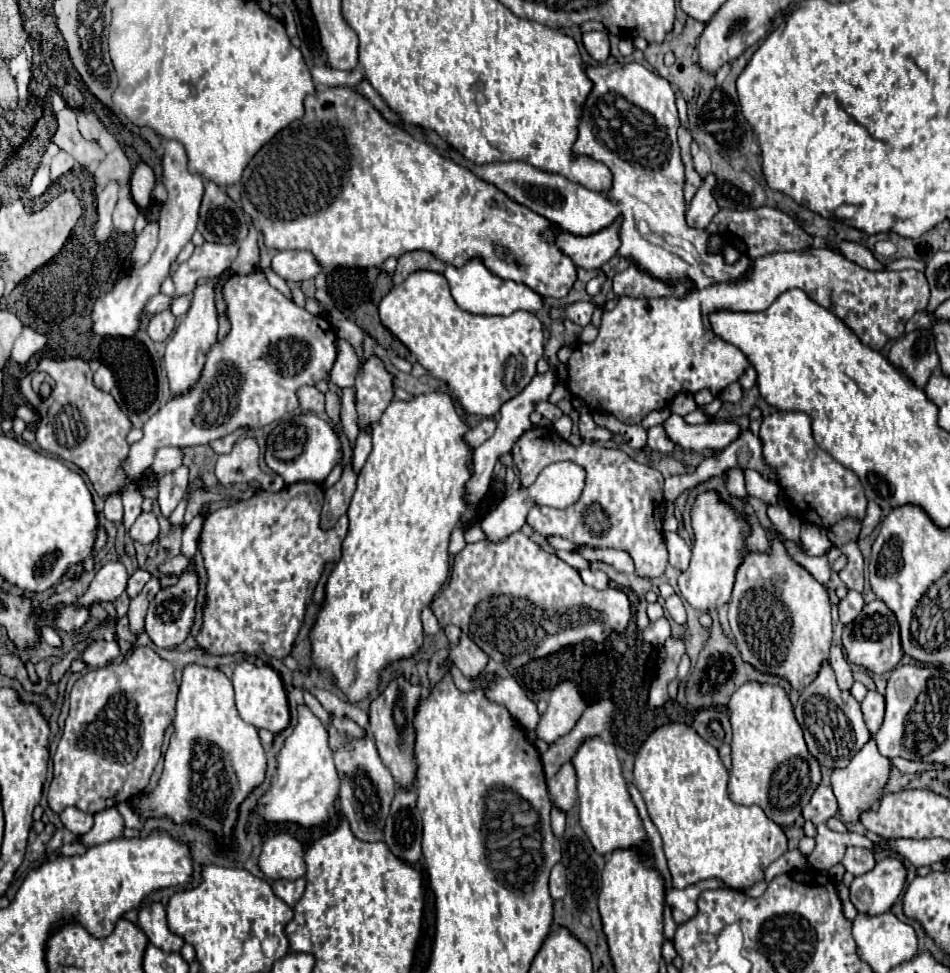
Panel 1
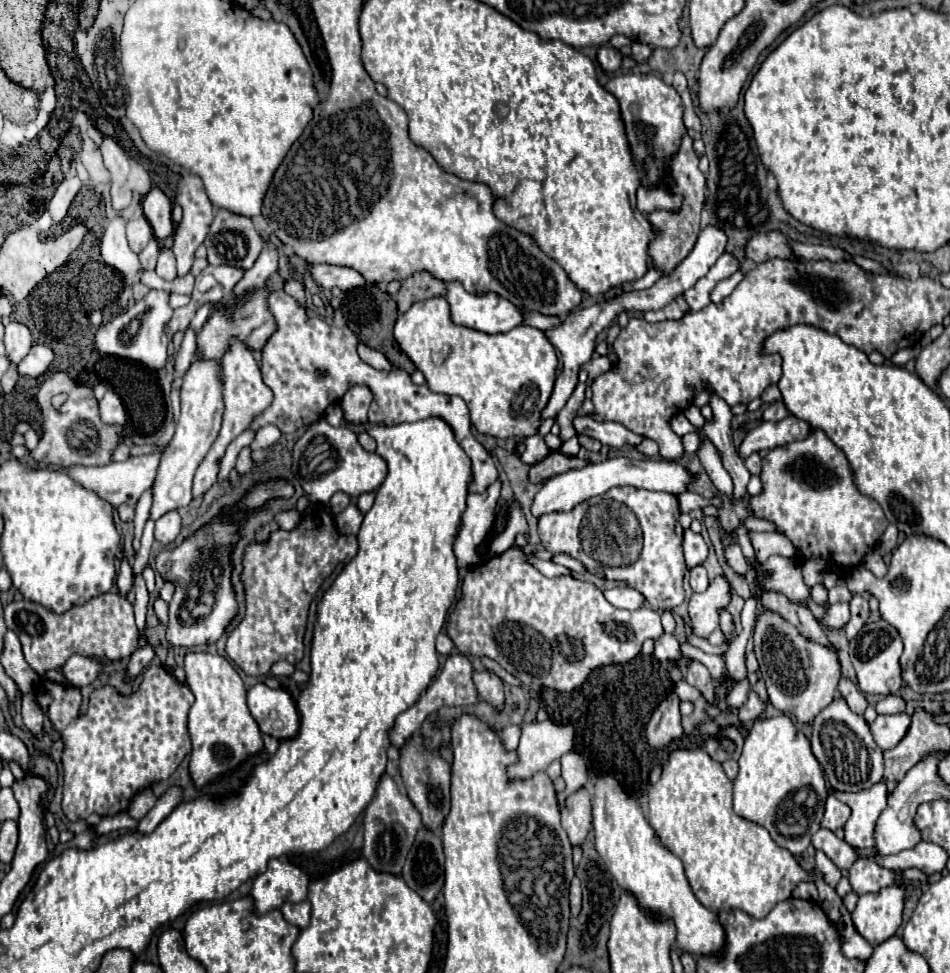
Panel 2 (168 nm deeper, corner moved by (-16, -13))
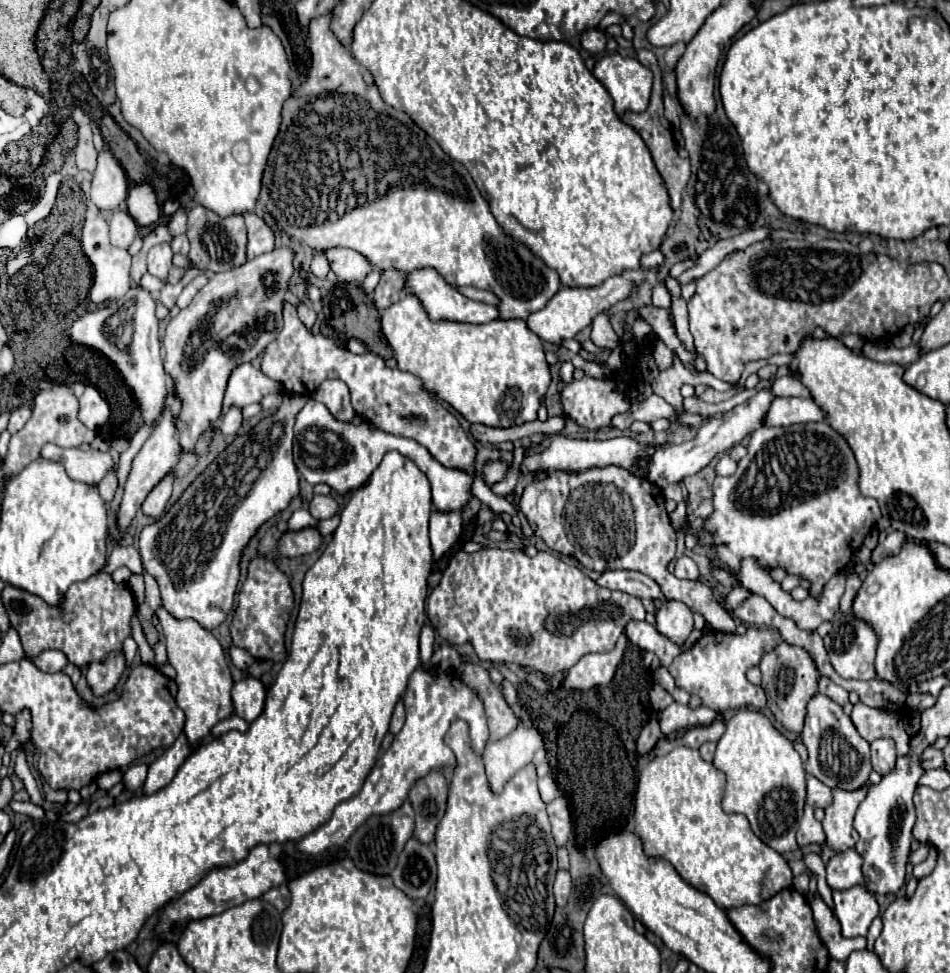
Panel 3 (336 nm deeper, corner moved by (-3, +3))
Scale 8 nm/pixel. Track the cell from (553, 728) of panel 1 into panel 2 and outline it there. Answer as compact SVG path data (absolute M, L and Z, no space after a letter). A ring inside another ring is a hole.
M544 720L522 724L518 762L508 766L510 778L530 778L534 772L546 770L550 762L572 750L572 740L576 740L576 730L568 722L556 724L554 720Z

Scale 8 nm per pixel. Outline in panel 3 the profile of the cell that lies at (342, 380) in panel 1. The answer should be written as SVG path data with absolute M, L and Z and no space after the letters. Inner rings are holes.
M325 380L313 392L313 398L323 402L329 412L341 422L351 422L355 418L355 410L349 402L349 388L341 380Z

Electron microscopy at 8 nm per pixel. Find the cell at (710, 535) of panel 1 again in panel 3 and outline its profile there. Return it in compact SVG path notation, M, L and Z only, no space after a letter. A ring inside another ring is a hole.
M677 600L663 604L657 610L657 632L667 636L675 644L683 644L693 630L693 614L691 610Z

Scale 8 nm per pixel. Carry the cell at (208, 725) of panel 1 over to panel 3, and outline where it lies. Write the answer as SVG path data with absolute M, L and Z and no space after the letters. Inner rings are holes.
M165 608L157 610L163 634L165 634L165 644L167 644L167 654L169 654L169 664L177 672L177 706L185 712L185 734L191 744L197 744L203 740L211 728L233 714L231 706L231 672L227 666L227 658L223 654L223 648L219 640L205 630L199 622L195 620L177 620L173 618Z

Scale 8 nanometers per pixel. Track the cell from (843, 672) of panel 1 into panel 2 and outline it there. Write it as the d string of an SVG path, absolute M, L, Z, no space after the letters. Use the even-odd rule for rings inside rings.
M842 678L842 680L840 680L838 692L846 698L848 706L852 708L852 712L864 714L864 710L866 710L866 706L868 706L866 696L864 696L864 692L860 692L860 688L858 688L850 678Z

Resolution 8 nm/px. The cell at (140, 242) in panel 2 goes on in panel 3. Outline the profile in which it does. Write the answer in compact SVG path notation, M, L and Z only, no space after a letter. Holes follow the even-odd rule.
M115 210L109 218L109 236L111 236L111 244L127 250L137 236L135 220L125 210Z

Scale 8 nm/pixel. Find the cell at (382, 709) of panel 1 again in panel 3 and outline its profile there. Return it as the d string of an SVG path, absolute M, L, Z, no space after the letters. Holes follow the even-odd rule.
M439 770L421 778L409 792L409 802L415 808L415 840L433 844L439 820L447 810L449 786Z

